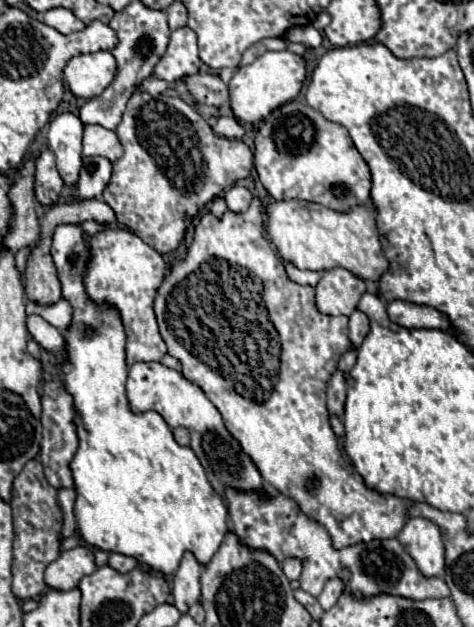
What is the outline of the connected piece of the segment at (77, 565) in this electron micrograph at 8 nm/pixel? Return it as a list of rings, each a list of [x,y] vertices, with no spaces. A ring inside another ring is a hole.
[[[77,545],[69,551],[61,551],[61,555],[45,569],[45,583],[51,589],[69,591],[75,589],[79,581],[85,575],[91,575],[95,569],[93,553],[87,547]]]

